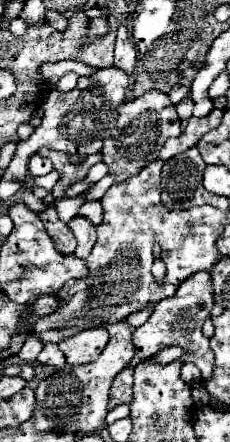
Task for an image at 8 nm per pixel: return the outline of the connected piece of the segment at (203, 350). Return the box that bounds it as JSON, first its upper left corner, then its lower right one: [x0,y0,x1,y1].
[128,272,214,380]

